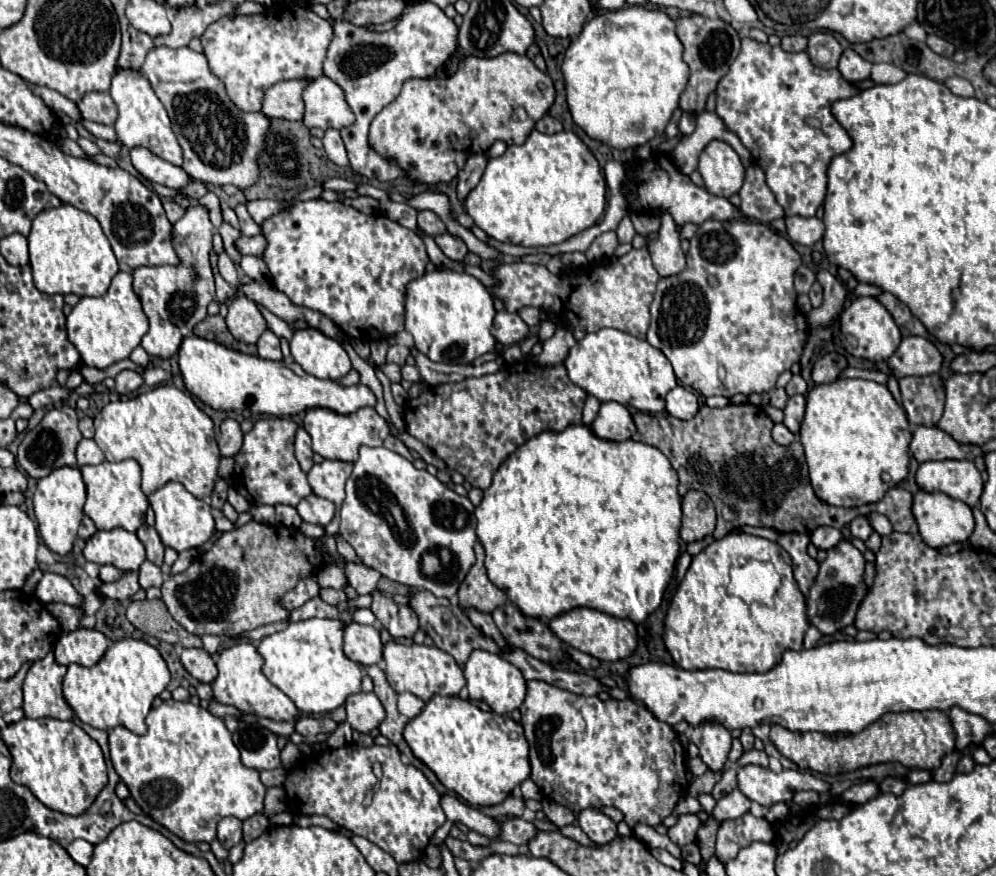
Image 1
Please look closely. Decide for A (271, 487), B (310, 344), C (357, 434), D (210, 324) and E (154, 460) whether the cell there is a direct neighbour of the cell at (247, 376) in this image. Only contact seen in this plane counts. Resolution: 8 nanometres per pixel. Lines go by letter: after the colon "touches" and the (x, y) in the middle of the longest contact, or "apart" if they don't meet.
A: touches (278, 416)
B: touches (311, 373)
C: touches (337, 411)
D: touches (224, 345)
E: touches (187, 391)

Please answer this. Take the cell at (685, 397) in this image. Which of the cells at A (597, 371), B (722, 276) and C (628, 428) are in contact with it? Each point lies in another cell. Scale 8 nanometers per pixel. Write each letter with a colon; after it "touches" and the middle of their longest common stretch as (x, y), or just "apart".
A: touches (666, 394)
B: touches (690, 389)
C: apart

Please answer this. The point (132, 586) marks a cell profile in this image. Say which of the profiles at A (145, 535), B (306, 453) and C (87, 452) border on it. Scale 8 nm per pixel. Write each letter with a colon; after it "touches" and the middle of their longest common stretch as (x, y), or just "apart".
A: apart
B: apart
C: apart

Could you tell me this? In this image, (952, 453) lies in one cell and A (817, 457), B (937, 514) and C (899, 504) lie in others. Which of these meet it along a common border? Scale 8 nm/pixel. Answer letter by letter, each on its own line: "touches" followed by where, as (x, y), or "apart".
A: touches (909, 443)
B: apart
C: apart

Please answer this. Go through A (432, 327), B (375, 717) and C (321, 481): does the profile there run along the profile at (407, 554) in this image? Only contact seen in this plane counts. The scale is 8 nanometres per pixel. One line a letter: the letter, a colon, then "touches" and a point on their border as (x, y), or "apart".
A: apart
B: apart
C: touches (345, 485)

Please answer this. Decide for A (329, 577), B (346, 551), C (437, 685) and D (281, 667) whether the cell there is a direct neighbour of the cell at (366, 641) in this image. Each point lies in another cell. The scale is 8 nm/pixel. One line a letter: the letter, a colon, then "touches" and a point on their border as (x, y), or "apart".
A: apart
B: apart
C: touches (381, 652)
D: touches (346, 655)

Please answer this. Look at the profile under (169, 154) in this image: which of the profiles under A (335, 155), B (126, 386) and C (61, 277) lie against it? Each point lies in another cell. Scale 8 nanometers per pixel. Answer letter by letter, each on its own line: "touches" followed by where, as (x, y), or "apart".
A: apart
B: apart
C: apart

